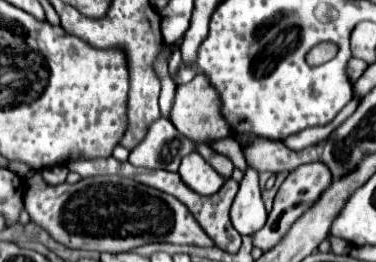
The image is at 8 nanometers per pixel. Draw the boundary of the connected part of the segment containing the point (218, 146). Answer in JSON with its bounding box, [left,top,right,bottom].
[207,138,247,172]

